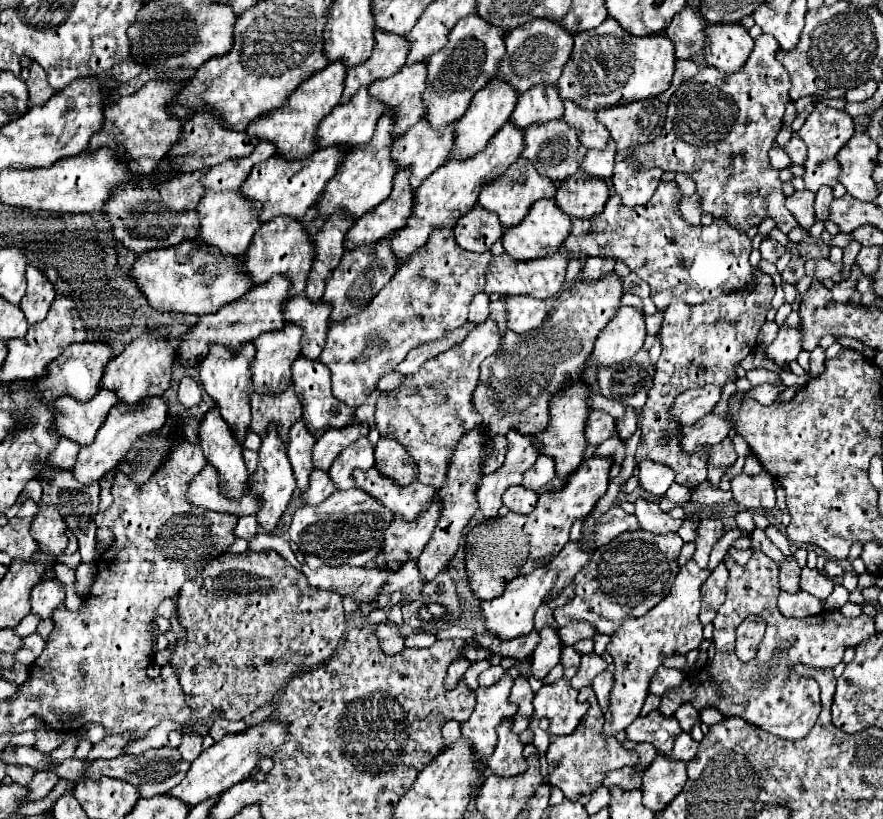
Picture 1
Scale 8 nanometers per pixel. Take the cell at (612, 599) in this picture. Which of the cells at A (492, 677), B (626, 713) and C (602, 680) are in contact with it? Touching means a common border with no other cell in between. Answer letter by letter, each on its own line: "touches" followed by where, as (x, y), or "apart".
A: apart
B: touches (650, 608)
C: apart

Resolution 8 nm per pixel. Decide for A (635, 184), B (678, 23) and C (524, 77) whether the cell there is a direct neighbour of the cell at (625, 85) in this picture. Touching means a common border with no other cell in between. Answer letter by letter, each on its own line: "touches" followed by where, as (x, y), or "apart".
A: apart
B: touches (671, 44)
C: touches (567, 61)

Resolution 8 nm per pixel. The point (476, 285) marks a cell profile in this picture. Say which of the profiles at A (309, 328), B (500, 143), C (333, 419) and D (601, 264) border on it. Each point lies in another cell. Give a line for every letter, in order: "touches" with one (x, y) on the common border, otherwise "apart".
A: touches (325, 341)
B: touches (426, 244)
C: touches (331, 386)
D: apart

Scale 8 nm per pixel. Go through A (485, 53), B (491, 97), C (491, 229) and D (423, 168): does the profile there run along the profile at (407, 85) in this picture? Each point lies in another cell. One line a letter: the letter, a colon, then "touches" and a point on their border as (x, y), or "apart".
A: touches (423, 89)
B: apart
C: apart
D: touches (409, 129)

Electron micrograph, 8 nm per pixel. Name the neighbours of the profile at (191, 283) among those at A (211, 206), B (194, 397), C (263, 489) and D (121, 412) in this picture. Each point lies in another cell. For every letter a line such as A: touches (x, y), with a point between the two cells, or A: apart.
A: touches (215, 248)
B: apart
C: apart
D: apart

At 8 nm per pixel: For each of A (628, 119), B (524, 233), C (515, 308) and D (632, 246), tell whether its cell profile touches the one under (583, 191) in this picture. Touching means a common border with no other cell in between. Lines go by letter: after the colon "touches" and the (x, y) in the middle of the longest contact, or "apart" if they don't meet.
A: apart
B: touches (561, 209)
C: apart
D: touches (595, 215)

